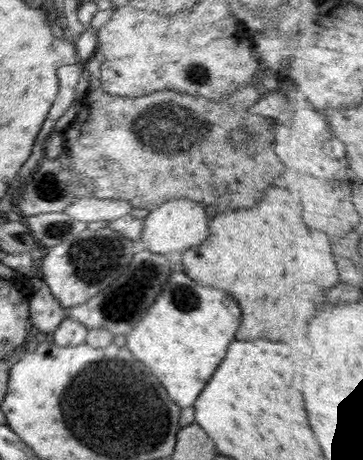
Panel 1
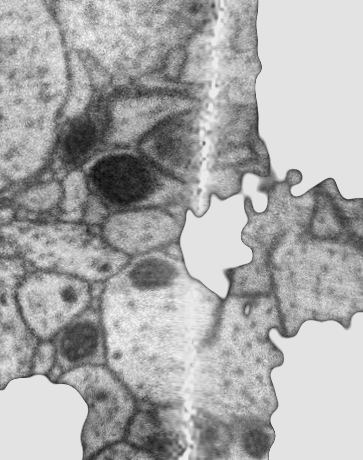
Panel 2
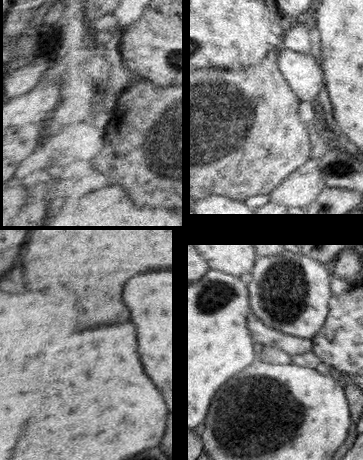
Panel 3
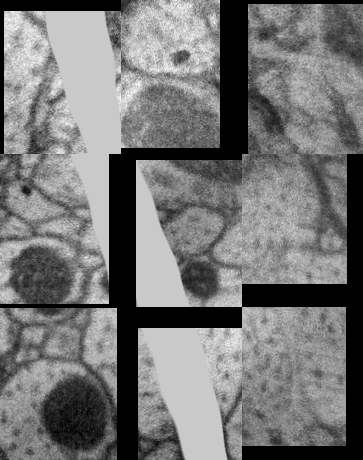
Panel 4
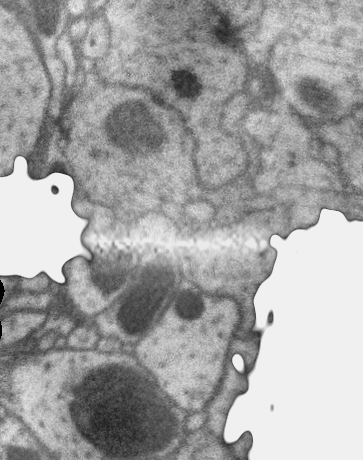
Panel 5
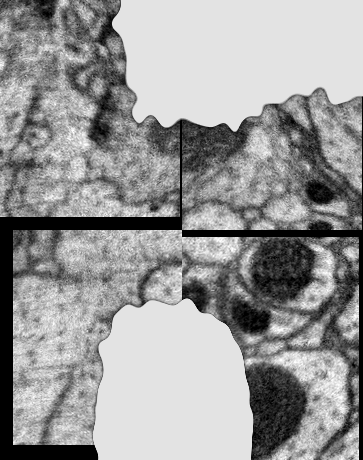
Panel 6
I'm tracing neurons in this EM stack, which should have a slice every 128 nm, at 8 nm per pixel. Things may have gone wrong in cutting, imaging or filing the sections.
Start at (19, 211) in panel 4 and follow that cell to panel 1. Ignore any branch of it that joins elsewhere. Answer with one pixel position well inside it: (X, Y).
(90, 209)

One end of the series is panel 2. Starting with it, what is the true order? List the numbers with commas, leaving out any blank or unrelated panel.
2, 4, 3, 6, 1, 5

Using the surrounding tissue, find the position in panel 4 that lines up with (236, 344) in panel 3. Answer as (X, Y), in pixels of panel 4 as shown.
(104, 341)

